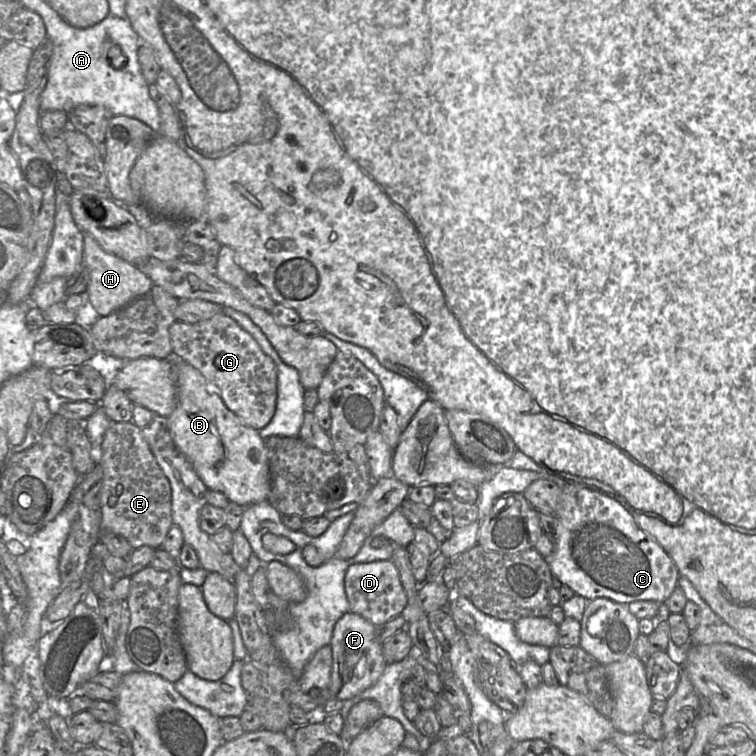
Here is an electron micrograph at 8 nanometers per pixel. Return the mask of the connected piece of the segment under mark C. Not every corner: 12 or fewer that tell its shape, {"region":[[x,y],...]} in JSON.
{"region":[[561,488],[552,575],[588,601],[664,603],[672,557],[614,497]]}

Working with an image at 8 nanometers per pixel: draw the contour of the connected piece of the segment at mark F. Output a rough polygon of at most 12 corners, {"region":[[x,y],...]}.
{"region":[[351,611],[335,624],[332,671],[320,699],[297,690],[305,712],[360,694],[387,663],[375,625]]}

